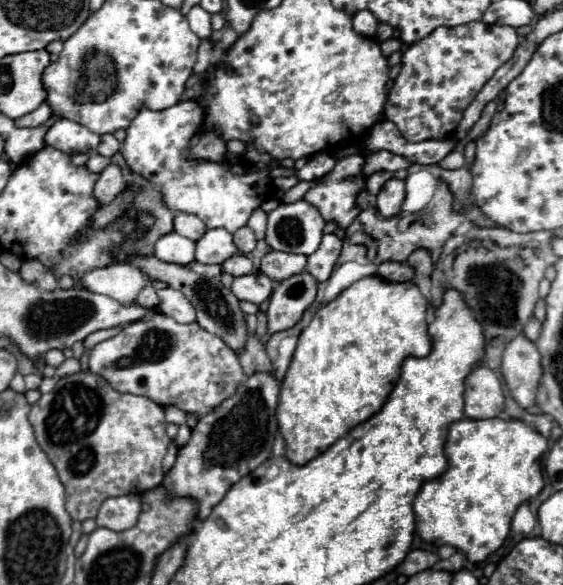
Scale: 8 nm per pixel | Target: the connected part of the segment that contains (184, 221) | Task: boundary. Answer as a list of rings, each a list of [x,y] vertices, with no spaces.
[[[176,212],[176,216],[174,216],[174,230],[178,234],[190,238],[190,240],[198,240],[206,232],[206,224],[194,214]]]

